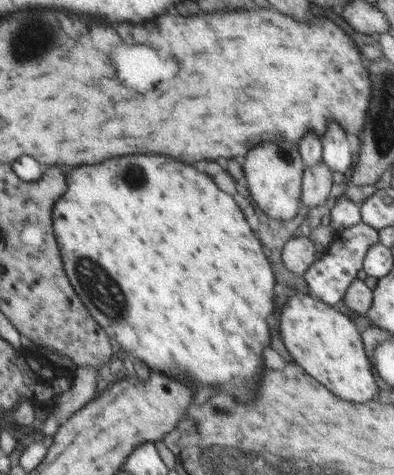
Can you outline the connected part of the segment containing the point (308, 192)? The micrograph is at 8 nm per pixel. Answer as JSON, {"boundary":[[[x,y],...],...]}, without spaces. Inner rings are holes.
{"boundary":[[[320,160],[303,171],[301,203],[309,208],[324,204],[332,189],[332,170]]]}

